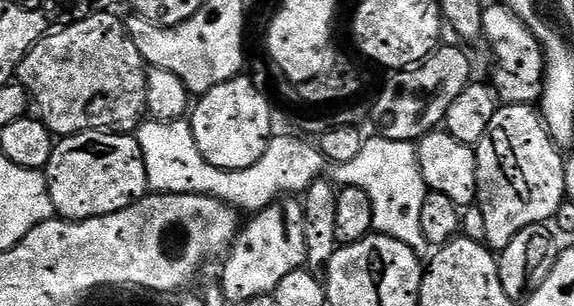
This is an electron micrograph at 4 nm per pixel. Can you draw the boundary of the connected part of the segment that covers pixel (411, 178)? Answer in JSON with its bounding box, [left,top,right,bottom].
[330,136,430,251]

